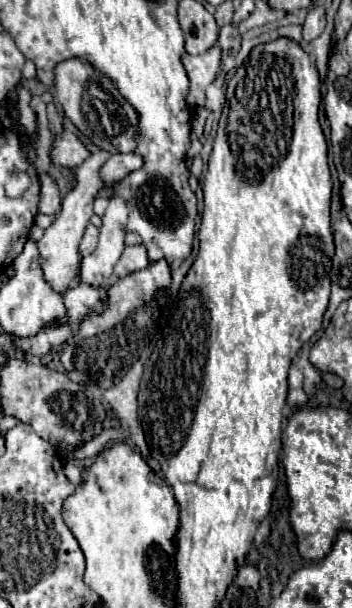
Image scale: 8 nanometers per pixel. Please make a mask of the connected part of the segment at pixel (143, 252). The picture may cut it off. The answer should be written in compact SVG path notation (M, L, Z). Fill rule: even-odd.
M143 245L125 247L121 259L115 265L115 277L127 277L129 273L145 269L147 265L149 265L149 257L147 257L147 249L143 249Z

